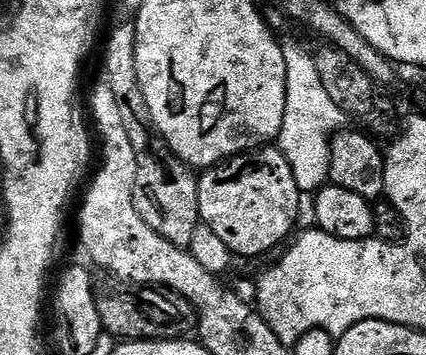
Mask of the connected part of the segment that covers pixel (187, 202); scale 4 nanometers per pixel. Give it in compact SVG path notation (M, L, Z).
M133 23L122 24L110 36L106 44L106 76L112 94L116 94L116 106L120 106L120 118L125 120L128 138L132 146L139 152L136 182L134 183L134 205L142 218L164 239L177 245L178 248L189 249L192 234L200 226L198 214L198 176L195 169L185 164L170 149L170 145L161 138L154 138L150 144L150 132L147 121L138 116L130 116L130 112L146 112L146 99L142 86L138 81L137 31Z

